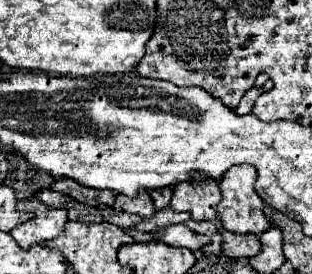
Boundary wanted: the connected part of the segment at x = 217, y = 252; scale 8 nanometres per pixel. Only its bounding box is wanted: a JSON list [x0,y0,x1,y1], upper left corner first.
[201,232,221,258]

